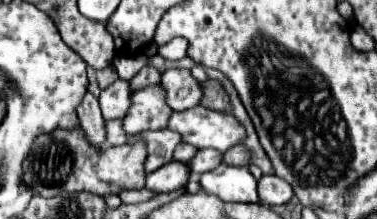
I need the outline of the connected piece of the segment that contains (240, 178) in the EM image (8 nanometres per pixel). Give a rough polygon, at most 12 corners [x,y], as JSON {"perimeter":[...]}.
{"perimeter":[[221,164],[201,174],[207,194],[225,202],[259,202],[249,168]]}

